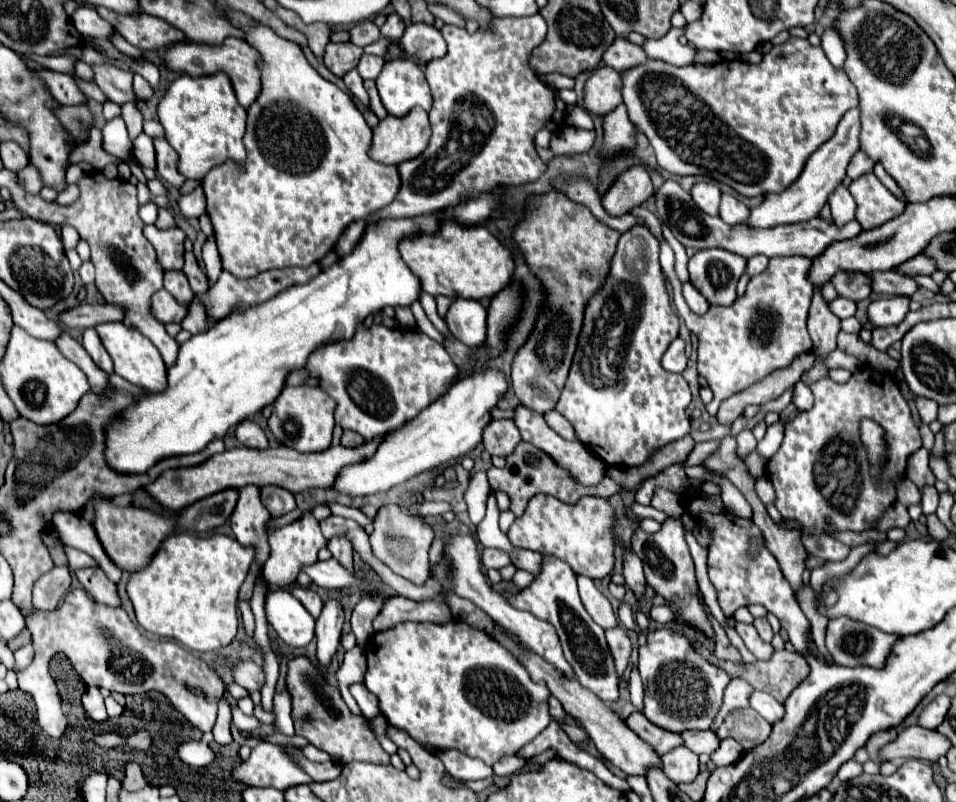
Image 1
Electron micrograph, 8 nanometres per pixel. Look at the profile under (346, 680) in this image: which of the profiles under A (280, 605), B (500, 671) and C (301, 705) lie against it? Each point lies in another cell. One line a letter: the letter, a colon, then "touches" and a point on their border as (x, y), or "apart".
A: apart
B: touches (366, 665)
C: touches (346, 704)

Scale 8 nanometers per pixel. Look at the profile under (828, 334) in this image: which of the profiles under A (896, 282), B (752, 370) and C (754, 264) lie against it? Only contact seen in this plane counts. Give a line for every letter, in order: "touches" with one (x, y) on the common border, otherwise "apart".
A: apart
B: touches (807, 317)
C: apart

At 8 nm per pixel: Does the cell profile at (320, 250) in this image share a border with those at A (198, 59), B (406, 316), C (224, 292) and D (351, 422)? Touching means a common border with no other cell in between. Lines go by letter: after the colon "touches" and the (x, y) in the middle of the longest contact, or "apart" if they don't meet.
A: touches (257, 66)
B: apart
C: touches (265, 271)
D: apart

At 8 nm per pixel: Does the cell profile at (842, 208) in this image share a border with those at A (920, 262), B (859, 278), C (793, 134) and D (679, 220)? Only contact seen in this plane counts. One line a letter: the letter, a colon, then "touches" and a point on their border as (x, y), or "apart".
A: apart
B: apart
C: apart
D: touches (842, 225)

